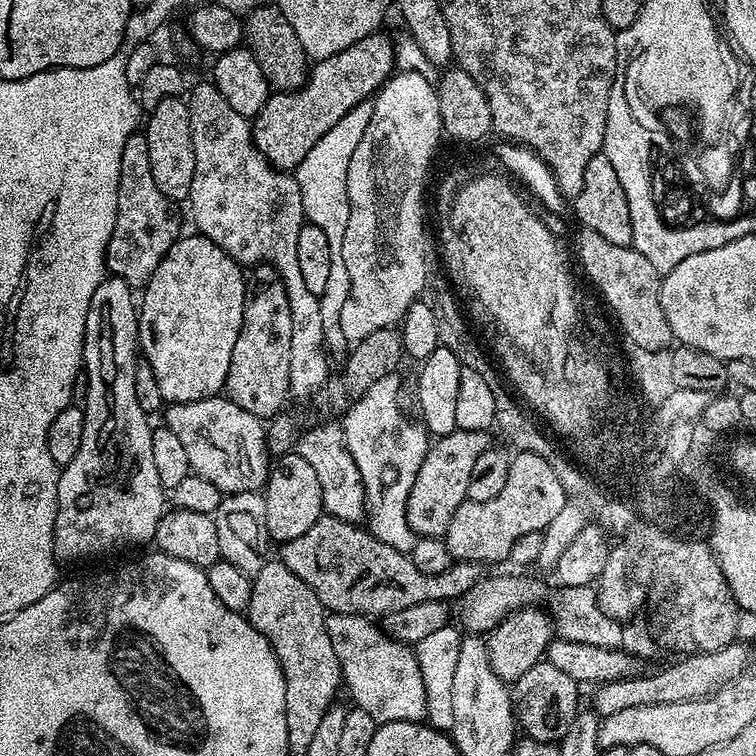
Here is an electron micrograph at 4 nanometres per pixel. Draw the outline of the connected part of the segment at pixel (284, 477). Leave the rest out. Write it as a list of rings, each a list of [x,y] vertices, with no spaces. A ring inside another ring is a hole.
[[[296,450],[281,455],[277,460],[280,461],[277,464],[275,461],[268,476],[268,483],[262,492],[264,497],[262,524],[266,532],[268,527],[269,534],[276,539],[276,542],[283,542],[302,538],[302,534],[306,534],[306,530],[310,530],[310,526],[314,526],[314,522],[318,522],[318,518],[325,515],[325,510],[322,502],[322,485],[318,482],[318,474],[314,471],[314,466],[310,466],[310,462],[306,462],[306,458],[302,458]]]

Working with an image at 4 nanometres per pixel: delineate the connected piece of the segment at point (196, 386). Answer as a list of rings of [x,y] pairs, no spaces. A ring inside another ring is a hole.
[[[199,234],[191,235],[181,235],[176,244],[165,254],[158,266],[158,270],[154,270],[154,274],[143,289],[143,292],[145,291],[144,296],[142,292],[142,299],[138,304],[140,313],[139,351],[142,353],[143,359],[147,360],[148,365],[154,370],[154,378],[158,378],[158,390],[162,390],[162,398],[169,405],[189,404],[190,402],[205,400],[217,395],[223,389],[226,374],[230,370],[230,358],[234,354],[234,342],[238,342],[238,334],[242,330],[242,322],[244,321],[244,305],[246,303],[245,269],[237,264],[234,258],[230,258],[230,254],[226,254],[226,250],[222,250],[213,240],[207,240],[205,236]]]

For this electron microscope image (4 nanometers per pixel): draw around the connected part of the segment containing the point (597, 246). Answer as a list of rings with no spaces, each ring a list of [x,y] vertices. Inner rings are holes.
[[[581,227],[579,231],[576,248],[580,251],[580,264],[589,282],[600,291],[601,298],[616,315],[625,338],[644,352],[660,352],[668,347],[671,349],[674,337],[670,322],[666,320],[666,310],[662,308],[661,272],[650,262],[650,258],[646,258],[636,248],[614,246],[614,242],[606,242],[602,234],[589,228]]]

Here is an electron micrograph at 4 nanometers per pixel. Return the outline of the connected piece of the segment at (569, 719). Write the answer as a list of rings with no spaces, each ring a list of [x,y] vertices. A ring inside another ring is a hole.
[[[547,662],[530,666],[530,670],[526,670],[526,674],[522,674],[522,678],[514,681],[510,691],[512,710],[519,731],[527,739],[537,740],[543,744],[556,744],[563,740],[581,707],[581,689],[576,680],[570,678],[570,674],[562,674],[562,670],[558,670],[558,666]]]

